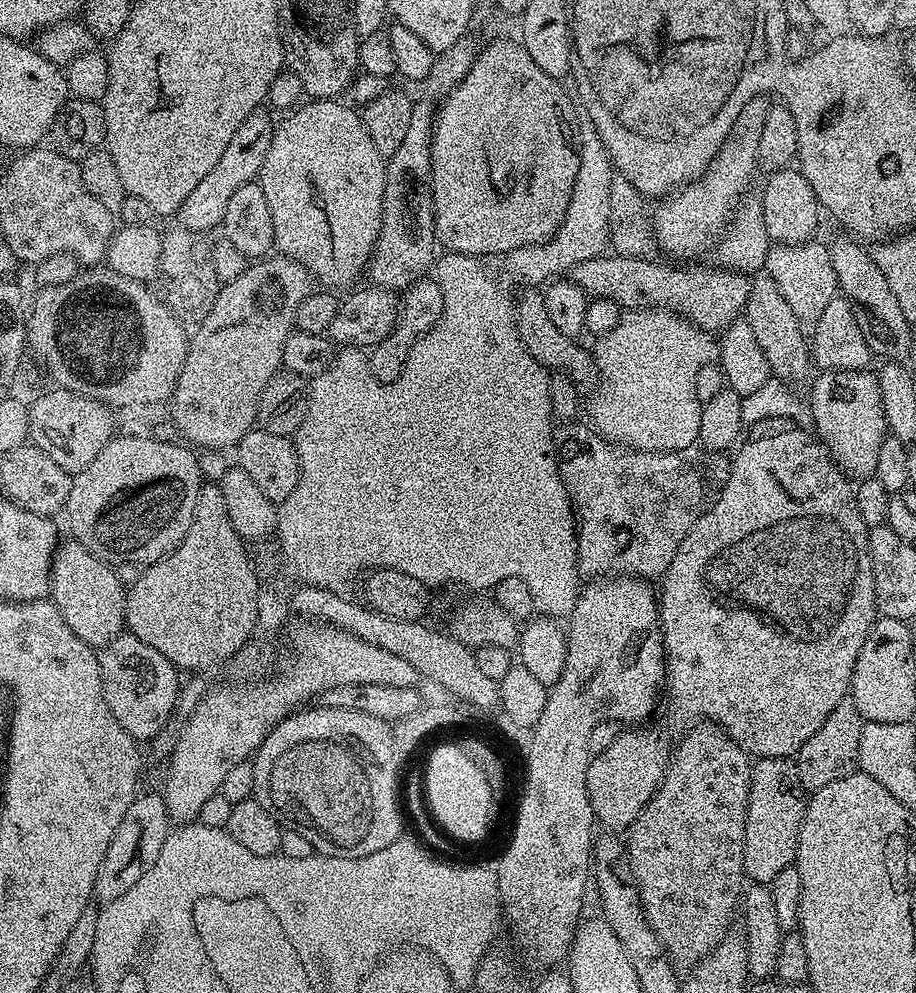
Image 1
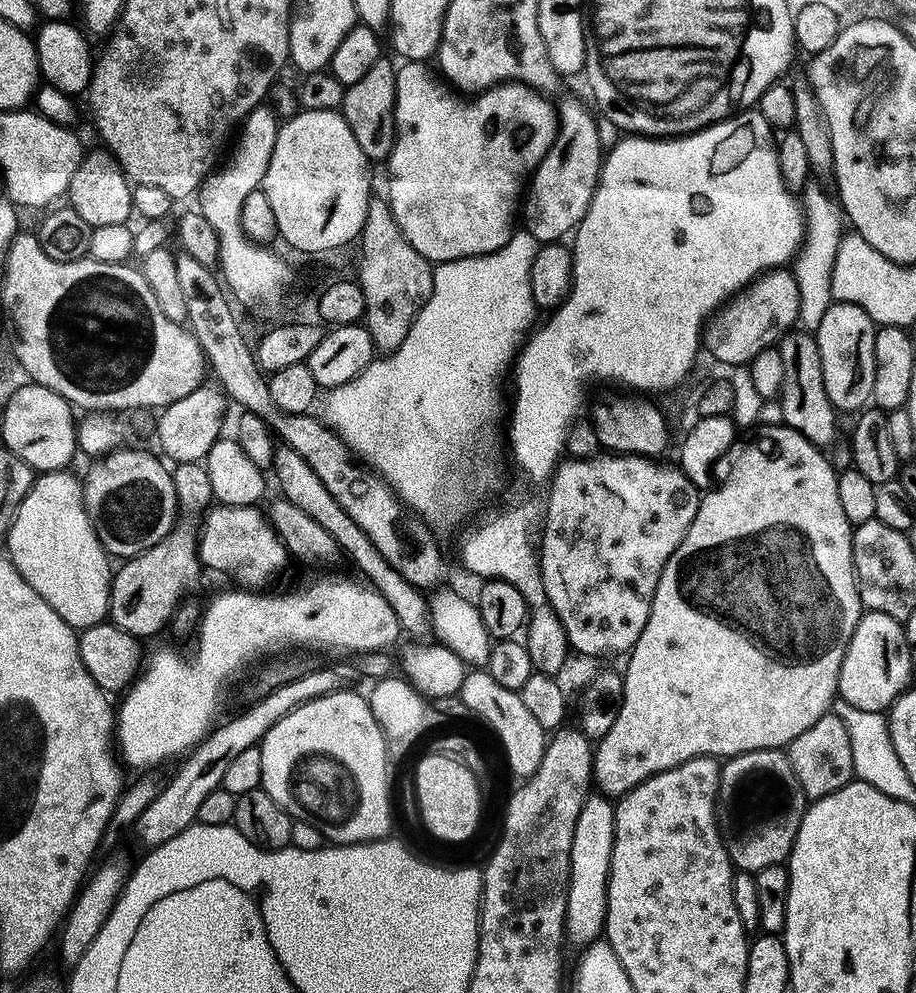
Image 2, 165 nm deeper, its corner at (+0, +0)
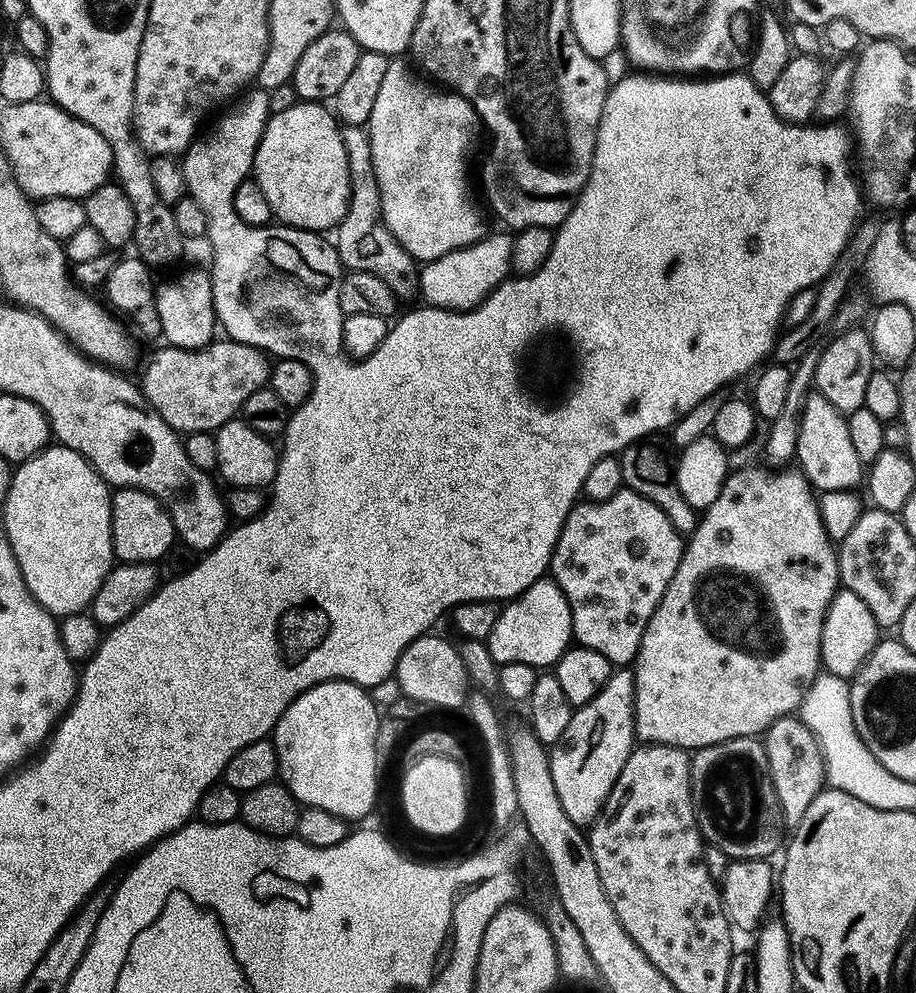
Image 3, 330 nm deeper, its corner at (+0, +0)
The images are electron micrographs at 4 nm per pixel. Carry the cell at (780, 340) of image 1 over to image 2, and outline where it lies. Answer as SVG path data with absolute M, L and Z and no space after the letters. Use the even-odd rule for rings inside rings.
M788 330L778 340L778 351L784 367L784 386L778 400L784 415L783 423L798 430L806 438L810 438L810 442L824 450L827 449L827 444L836 440L838 413L832 407L830 398L826 398L826 386L822 382L822 362L818 358L815 335L808 330L796 331Z

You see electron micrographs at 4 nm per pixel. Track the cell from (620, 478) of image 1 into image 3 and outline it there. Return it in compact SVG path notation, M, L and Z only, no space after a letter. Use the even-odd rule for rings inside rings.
M621 488L620 491L614 494L614 498L608 498L600 503L592 501L577 502L570 510L567 518L564 519L564 525L560 531L556 549L552 552L552 562L550 565L551 579L555 580L556 585L562 590L562 594L566 594L568 599L570 614L572 615L572 635L575 643L581 648L589 648L598 654L602 654L613 666L631 665L635 661L640 649L642 634L646 630L646 626L650 622L658 602L666 594L666 590L670 586L670 578L674 578L674 570L678 570L678 562L684 553L685 543L685 537L681 536L678 530L674 530L670 518L666 518L666 514L662 514L662 510L658 510L658 506L654 506L654 502L642 498L642 494L632 492L629 488Z

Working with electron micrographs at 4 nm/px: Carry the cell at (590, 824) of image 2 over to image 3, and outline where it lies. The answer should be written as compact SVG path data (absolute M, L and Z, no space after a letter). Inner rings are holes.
M616 670L612 677L598 690L590 702L579 705L570 718L570 726L558 738L556 744L551 745L548 757L548 769L554 782L554 790L558 794L558 802L562 802L562 810L570 818L570 822L581 826L592 825L600 817L602 806L626 762L630 758L632 749L637 743L636 735L636 678L631 671Z

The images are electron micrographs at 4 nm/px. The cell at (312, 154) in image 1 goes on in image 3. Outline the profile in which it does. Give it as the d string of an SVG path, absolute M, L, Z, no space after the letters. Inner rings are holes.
M297 102L285 112L272 112L260 145L256 151L254 178L270 202L272 215L281 225L289 228L307 228L309 232L321 234L335 229L348 209L348 199L352 197L352 179L348 173L348 155L341 129L336 129L338 120L323 103Z

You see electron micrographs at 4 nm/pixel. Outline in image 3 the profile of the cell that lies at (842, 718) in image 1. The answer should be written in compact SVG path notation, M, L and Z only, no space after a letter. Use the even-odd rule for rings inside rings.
M799 715L778 718L762 733L762 743L768 759L768 773L772 775L772 785L780 803L780 818L783 827L794 830L802 822L810 802L826 787L824 775L824 755L814 734L804 725Z

